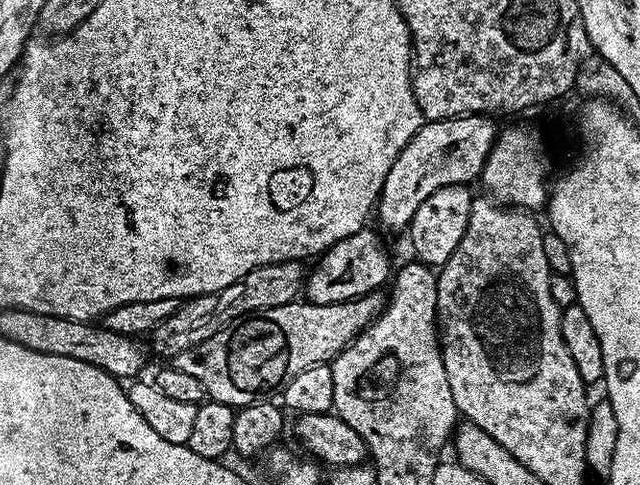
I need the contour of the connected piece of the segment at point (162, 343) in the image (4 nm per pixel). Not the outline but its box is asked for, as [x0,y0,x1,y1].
[151,259,306,357]

